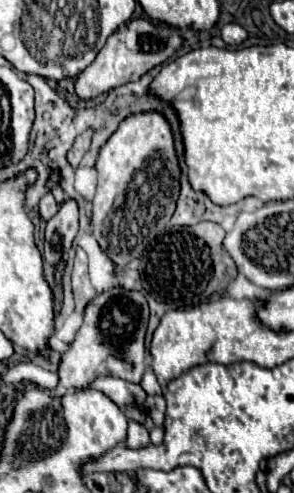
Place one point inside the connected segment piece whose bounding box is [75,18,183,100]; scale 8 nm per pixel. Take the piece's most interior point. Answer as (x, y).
(135, 48)

